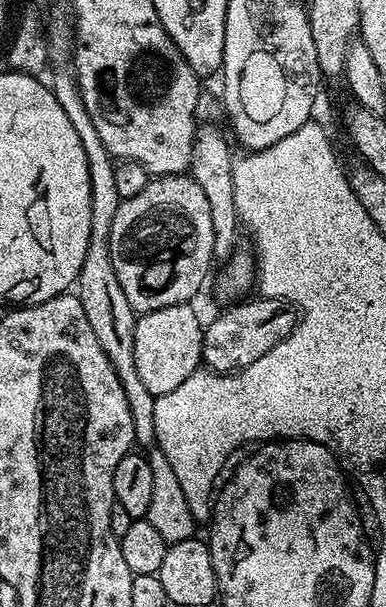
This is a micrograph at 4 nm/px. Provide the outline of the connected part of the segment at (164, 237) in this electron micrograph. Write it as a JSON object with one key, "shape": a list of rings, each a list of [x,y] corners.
{"shape":[[[188,173],[150,177],[143,192],[121,200],[115,212],[115,221],[111,223],[111,264],[115,268],[115,276],[119,276],[119,288],[123,288],[123,296],[127,296],[127,304],[131,304],[135,312],[144,312],[167,308],[180,302],[192,303],[192,298],[200,292],[201,285],[209,274],[209,265],[214,265],[214,244],[211,208],[207,204],[207,196],[203,196],[203,188],[195,184],[193,177]]]}

